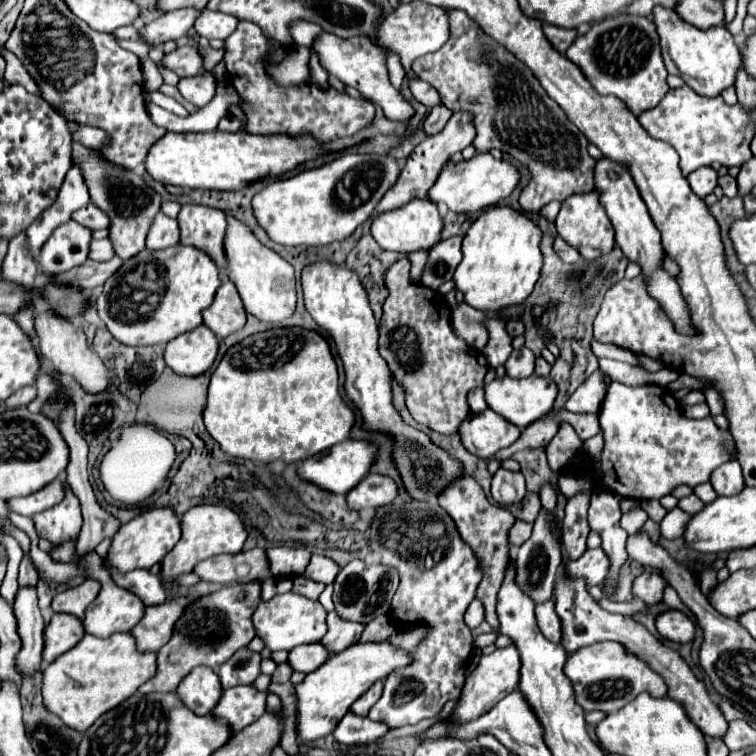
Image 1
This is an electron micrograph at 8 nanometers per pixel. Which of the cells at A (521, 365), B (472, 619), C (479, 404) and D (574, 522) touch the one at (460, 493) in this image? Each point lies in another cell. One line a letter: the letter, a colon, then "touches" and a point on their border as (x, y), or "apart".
A: apart
B: touches (482, 607)
C: apart
D: apart

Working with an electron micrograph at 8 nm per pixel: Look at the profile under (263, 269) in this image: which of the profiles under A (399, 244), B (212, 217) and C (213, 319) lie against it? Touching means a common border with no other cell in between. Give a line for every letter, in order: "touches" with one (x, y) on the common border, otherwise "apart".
A: apart
B: touches (223, 246)
C: touches (239, 295)

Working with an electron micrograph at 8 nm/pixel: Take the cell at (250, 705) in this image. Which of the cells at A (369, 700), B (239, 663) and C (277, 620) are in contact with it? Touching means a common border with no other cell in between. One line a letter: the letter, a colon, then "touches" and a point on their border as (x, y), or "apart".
A: apart
B: touches (237, 685)
C: apart

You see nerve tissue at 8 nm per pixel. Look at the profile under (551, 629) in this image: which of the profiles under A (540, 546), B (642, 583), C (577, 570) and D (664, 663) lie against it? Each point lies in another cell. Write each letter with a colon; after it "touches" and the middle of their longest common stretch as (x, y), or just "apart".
A: touches (545, 600)
B: apart
C: apart
D: touches (560, 619)

